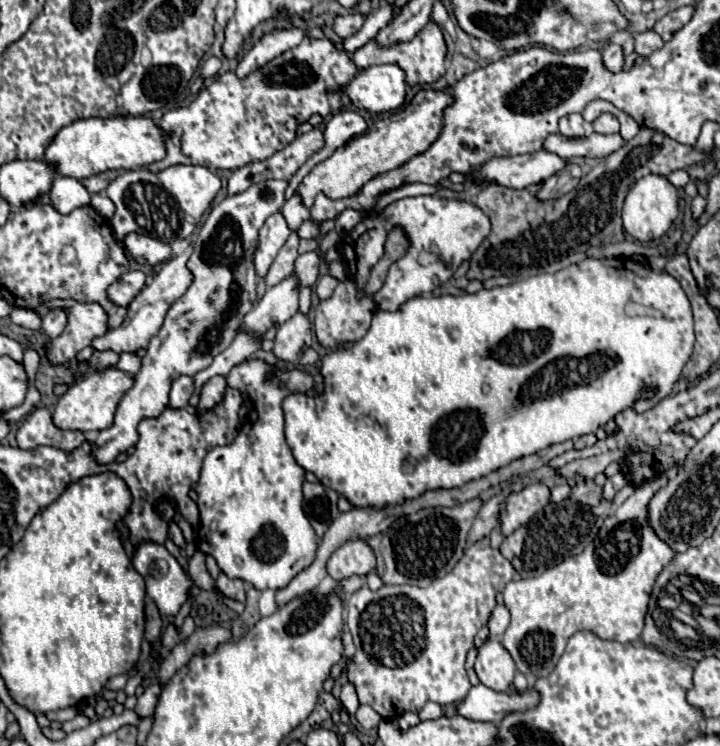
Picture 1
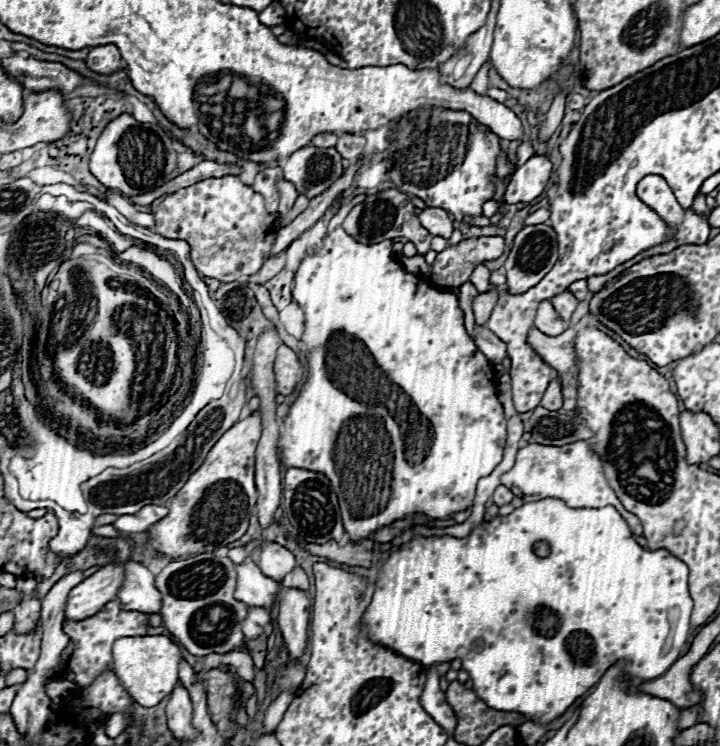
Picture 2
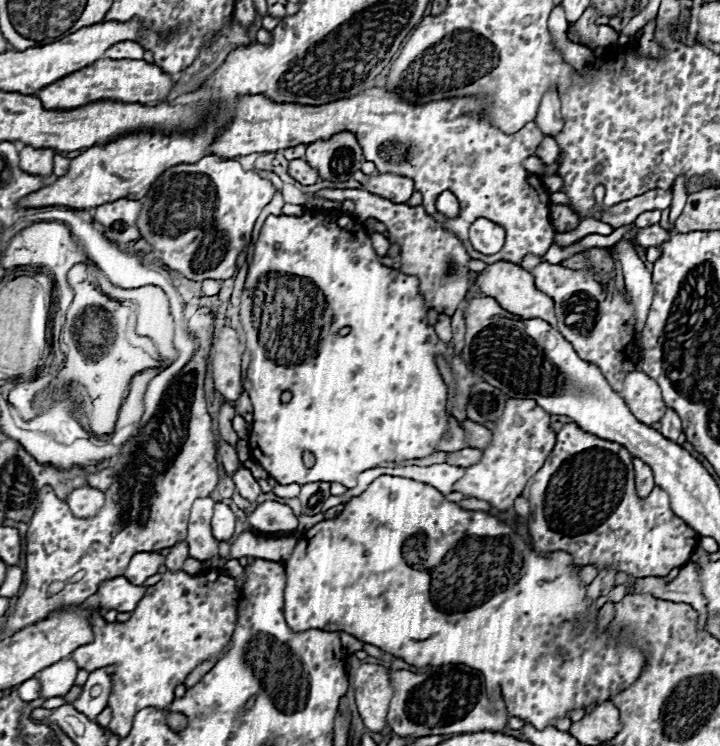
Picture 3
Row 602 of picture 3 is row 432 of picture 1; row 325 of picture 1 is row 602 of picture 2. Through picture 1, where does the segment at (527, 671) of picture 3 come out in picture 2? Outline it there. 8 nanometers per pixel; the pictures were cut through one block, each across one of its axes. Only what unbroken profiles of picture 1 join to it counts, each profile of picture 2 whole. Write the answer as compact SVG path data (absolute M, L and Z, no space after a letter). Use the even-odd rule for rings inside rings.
M546 498L538 502L528 502L516 508L508 516L498 516L492 522L482 522L478 528L472 530L466 538L454 538L454 536L442 536L442 538L424 538L416 536L408 544L404 544L398 552L394 552L380 568L378 580L376 580L376 592L372 598L372 604L368 606L364 614L364 628L368 632L368 638L396 654L402 654L410 660L420 662L422 666L430 666L436 662L448 662L454 658L462 660L462 668L468 670L472 686L480 700L486 702L486 706L494 710L506 710L506 712L520 712L526 714L530 720L548 724L560 714L566 712L566 708L580 698L588 688L592 688L602 674L616 664L618 660L626 660L626 674L632 680L644 682L662 676L680 656L682 646L688 640L688 628L690 628L690 614L692 614L692 598L688 594L688 566L682 560L676 560L668 550L660 548L656 552L644 550L632 536L626 520L616 512L612 506L604 508L570 508L562 500ZM538 540L546 540L550 544L550 556L540 558L534 554L532 546Z

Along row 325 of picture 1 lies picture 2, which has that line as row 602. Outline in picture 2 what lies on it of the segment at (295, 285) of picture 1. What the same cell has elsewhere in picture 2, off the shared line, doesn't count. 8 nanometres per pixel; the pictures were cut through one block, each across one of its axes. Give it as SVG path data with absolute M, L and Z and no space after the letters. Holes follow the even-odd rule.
M254 562L238 564L236 598L250 608L268 608L280 598L280 586L272 578L264 576Z

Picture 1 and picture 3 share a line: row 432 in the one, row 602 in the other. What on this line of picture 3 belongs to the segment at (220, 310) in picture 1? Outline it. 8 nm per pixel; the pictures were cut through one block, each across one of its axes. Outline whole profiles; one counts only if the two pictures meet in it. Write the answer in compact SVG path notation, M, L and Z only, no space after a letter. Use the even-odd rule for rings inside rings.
M112 578L104 580L98 586L98 606L102 610L116 610L116 612L132 612L136 604L142 600L146 588L134 586L126 578Z

